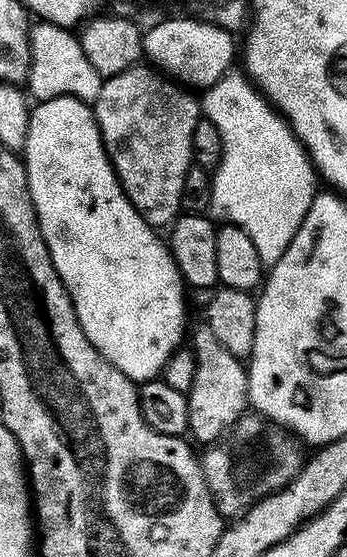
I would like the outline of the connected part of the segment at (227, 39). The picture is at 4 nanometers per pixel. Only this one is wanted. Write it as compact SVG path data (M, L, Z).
M173 18L148 28L142 35L142 53L154 67L184 85L206 88L218 81L232 67L235 54L234 35L202 19Z

